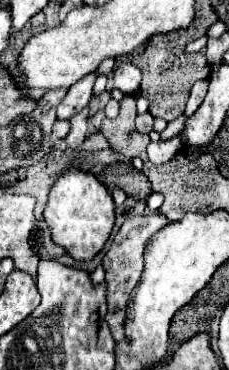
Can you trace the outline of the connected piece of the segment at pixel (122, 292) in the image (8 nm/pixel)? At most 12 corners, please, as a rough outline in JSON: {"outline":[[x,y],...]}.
{"outline":[[161,212],[123,222],[103,256],[107,324],[125,336],[127,302],[143,272],[149,238],[167,224]]}

